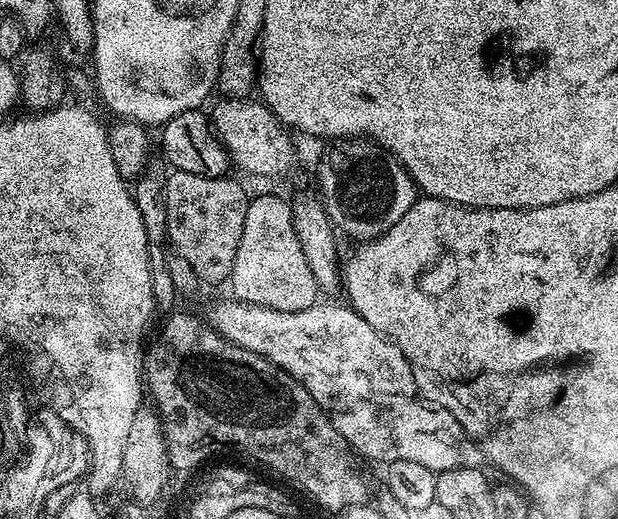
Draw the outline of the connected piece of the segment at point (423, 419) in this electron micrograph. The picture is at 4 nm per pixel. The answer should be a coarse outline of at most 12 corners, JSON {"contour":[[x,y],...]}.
{"contour":[[219,301],[210,328],[300,381],[352,450],[441,474],[483,452],[343,305]]}

